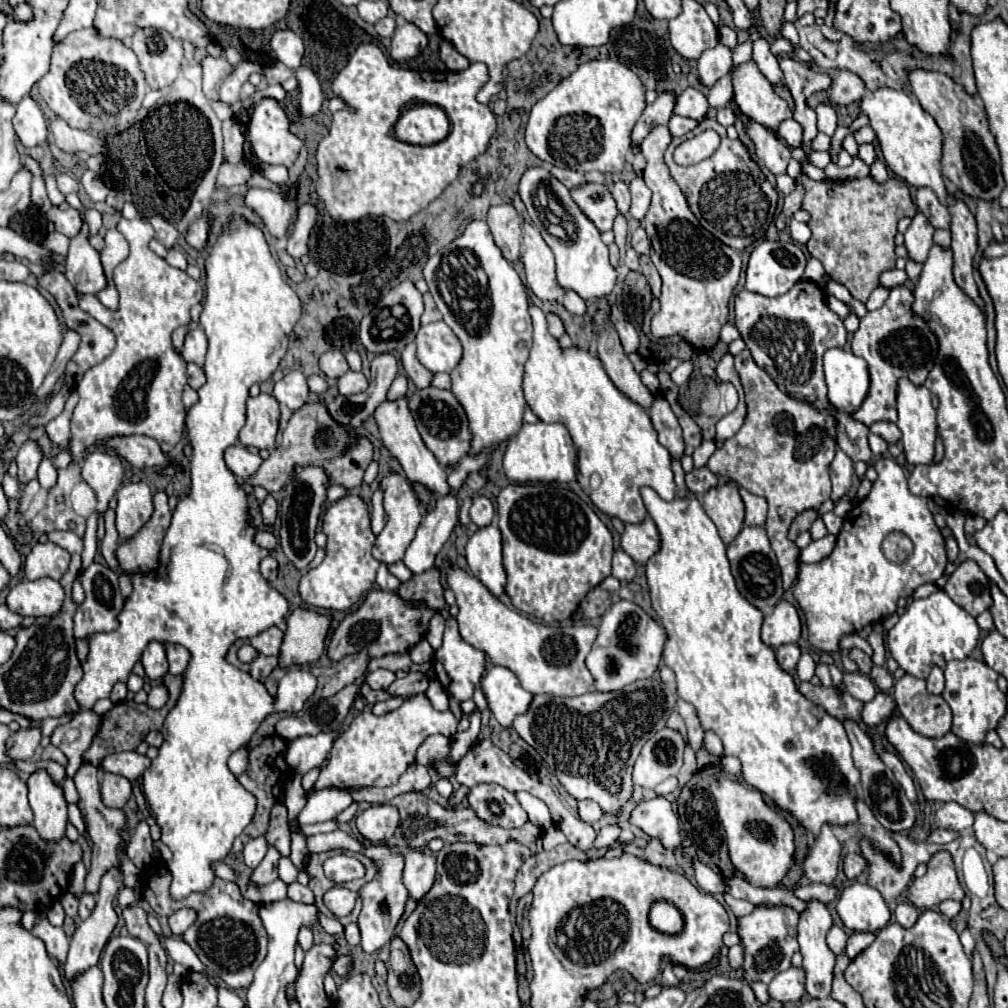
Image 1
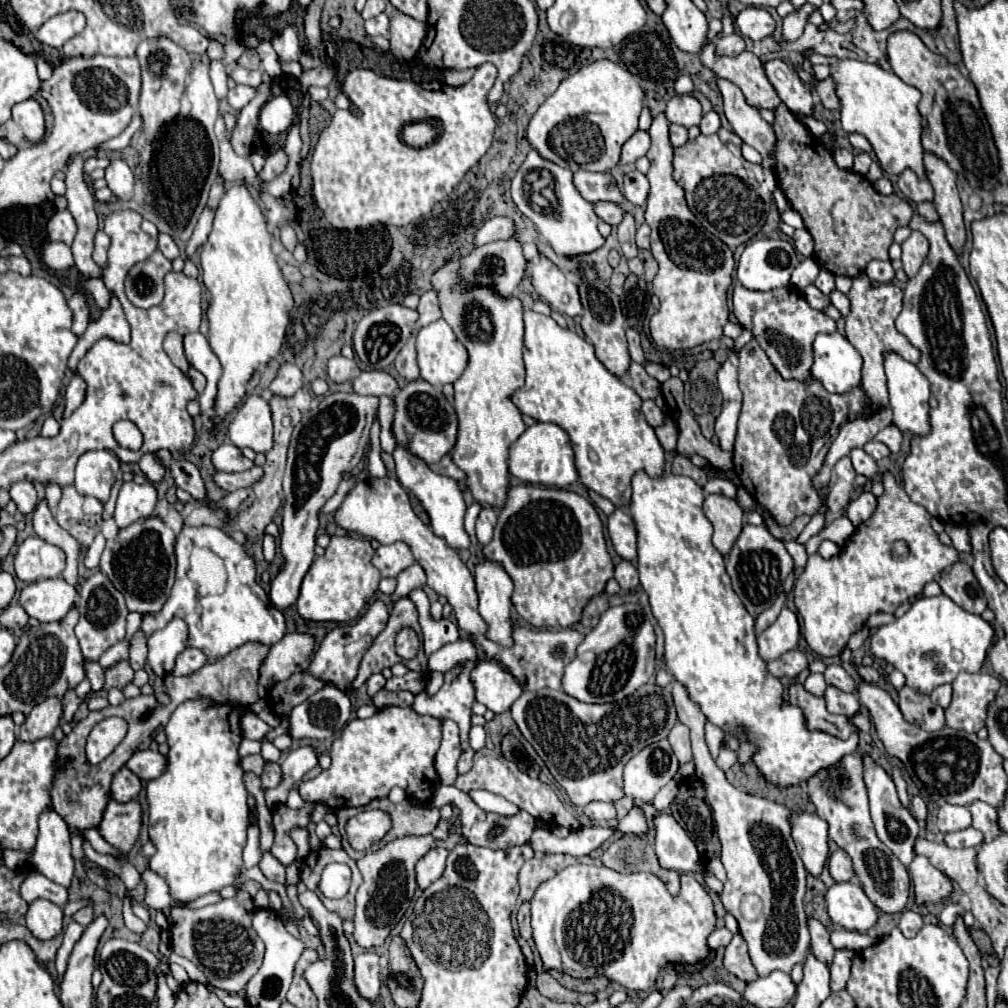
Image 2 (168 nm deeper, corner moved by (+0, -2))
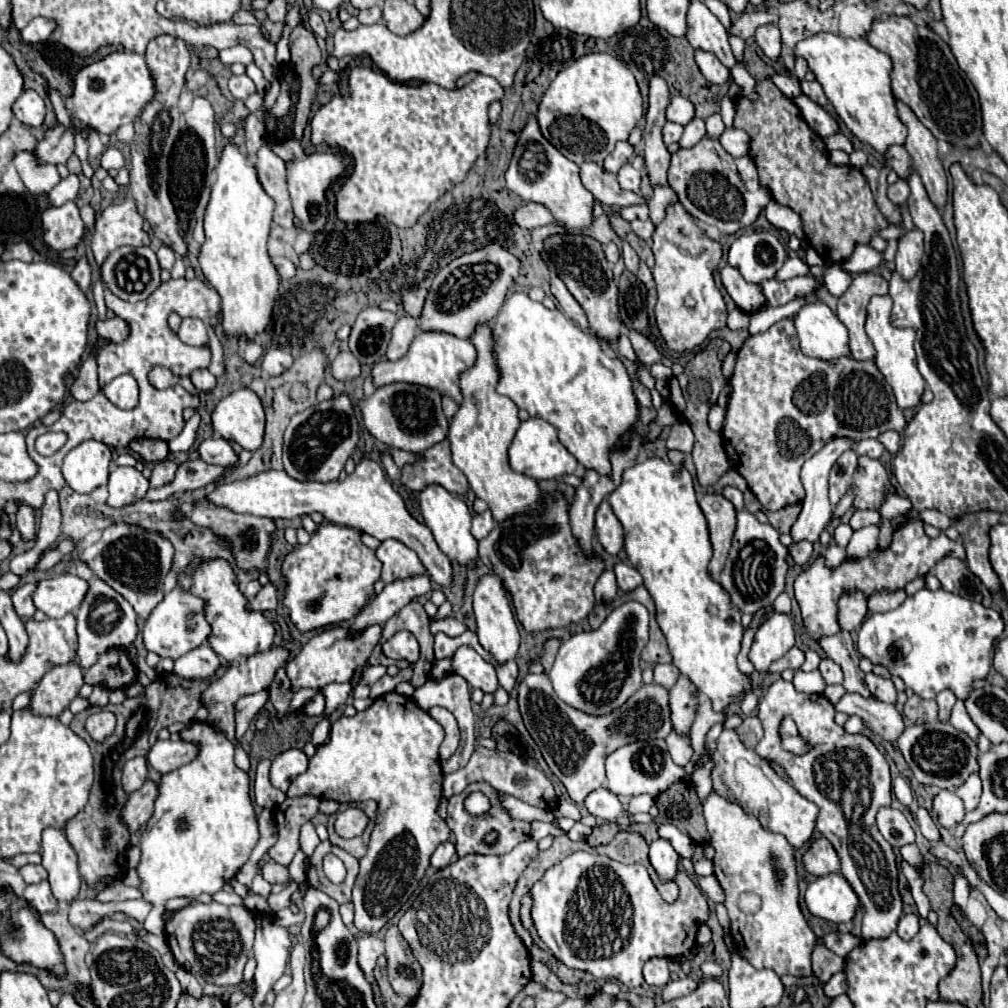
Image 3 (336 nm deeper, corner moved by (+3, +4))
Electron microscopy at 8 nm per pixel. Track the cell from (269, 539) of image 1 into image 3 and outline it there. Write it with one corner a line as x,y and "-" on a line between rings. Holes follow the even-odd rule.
171,460
159,462
159,464
153,468
151,486
153,486
153,488
161,488
161,486
171,484
173,478
175,478
175,470
177,470
177,464
173,464

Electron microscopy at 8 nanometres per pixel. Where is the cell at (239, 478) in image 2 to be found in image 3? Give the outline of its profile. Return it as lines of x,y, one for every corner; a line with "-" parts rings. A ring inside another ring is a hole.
187,460
177,468
175,480
169,486
157,488
157,490
149,490
145,500
165,500
177,492
189,492
189,490
197,490
197,488
207,488
211,484
215,484
223,474
227,472
225,466
213,466
199,460

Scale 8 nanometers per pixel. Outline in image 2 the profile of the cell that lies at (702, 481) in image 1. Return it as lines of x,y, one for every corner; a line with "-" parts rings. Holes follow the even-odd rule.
720,478
710,480
710,482
704,486
704,490
706,490
708,494
722,494
722,496
728,496
728,498
736,498
736,486
730,484
728,480
720,480

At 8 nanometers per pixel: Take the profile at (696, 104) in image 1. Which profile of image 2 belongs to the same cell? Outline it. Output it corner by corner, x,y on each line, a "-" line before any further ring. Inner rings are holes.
692,94
674,96
674,98
668,102
666,118
668,118
672,124
680,124
680,126
684,126
684,128
690,128
690,126
700,124
702,106
700,106
700,102
698,102

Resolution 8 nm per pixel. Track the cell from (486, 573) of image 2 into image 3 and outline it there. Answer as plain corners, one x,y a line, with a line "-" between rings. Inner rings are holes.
493,572
483,574
479,578
479,582
477,582
475,592
473,592
473,610
475,610
475,620
477,620
477,636
479,636
479,642
499,662
507,662
507,660
515,658
515,654
519,650
519,642
521,642
515,616
513,616
511,606
509,606
509,600
505,596
507,596
507,590
503,586
503,580
497,574
493,574

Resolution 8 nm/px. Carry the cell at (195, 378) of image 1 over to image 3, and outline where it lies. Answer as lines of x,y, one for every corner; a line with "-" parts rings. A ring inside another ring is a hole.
199,368
199,370
195,370
193,374
191,374
191,382
193,382
193,386
201,392
201,390
211,390
211,388
215,388
215,376
209,372
209,370
205,370
205,368

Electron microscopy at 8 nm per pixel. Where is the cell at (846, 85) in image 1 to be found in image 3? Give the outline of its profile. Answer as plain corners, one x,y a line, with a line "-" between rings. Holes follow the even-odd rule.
801,80
801,90
803,90
811,100
815,100
819,106
825,106
825,104
829,102
827,96
825,96
825,92
823,92
823,86
821,86
817,80
813,80
813,82

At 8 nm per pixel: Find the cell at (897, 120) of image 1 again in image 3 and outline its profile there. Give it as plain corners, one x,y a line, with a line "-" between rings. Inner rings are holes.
815,34
805,38
793,52
807,60
809,70
813,70
837,116
853,136
857,136
863,144
873,146
881,156
891,146
905,144
907,126
897,114
897,98
891,88
893,64
887,54
875,50
863,38
855,40
837,34

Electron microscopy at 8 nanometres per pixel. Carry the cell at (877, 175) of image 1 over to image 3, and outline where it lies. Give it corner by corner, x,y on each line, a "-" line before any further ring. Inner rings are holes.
897,180
895,184
889,184
887,186
887,198
893,202
893,204
903,204
907,198
909,198
909,184
905,180

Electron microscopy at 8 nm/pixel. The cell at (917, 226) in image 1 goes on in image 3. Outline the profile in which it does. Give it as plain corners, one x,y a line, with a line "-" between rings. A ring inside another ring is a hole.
913,228
903,238
899,238
899,246
895,254
897,272
905,280
911,280
921,266
921,256
923,256
923,234
917,228

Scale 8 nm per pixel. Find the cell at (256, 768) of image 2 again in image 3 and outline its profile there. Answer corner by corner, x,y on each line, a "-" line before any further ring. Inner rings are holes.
273,646
267,652
259,652
255,656
241,658
233,666
229,666
229,670
223,674
223,678
219,678
219,682
213,682
207,688
207,694
203,694
203,704
209,708
209,722
219,726
219,730
223,730
223,734
227,734
227,738
233,744
239,746
235,738
235,702
245,694
255,694
263,688
269,688
275,680
277,670
283,668
287,660
289,660
289,650
285,646

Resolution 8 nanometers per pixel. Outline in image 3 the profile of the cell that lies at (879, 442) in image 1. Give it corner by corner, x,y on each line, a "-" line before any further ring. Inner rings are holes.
867,438
867,440
861,440
861,442
857,444
855,452
857,452
857,454
865,454
865,456
869,456
869,458
879,458
879,456
885,452
885,448
883,448
883,444
881,444
879,440

